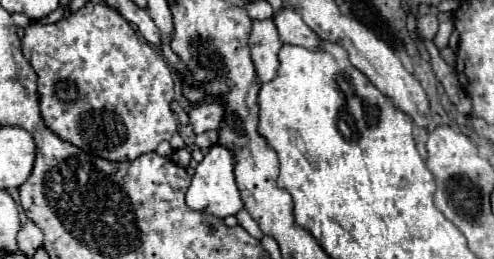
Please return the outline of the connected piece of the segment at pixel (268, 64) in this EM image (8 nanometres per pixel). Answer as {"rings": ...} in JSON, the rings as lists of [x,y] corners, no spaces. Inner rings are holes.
{"rings":[[[272,19],[254,21],[250,35],[250,53],[256,67],[256,75],[262,83],[270,81],[278,69],[278,49],[282,41]]]}

